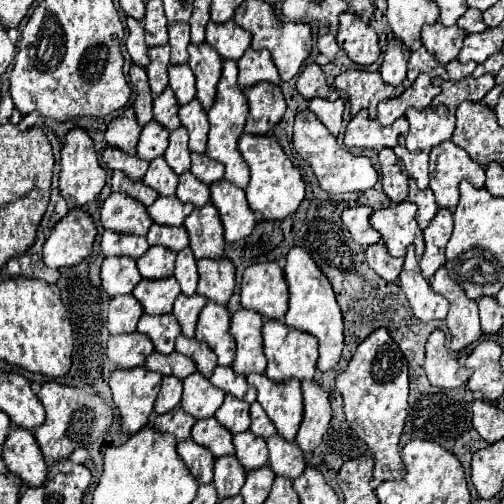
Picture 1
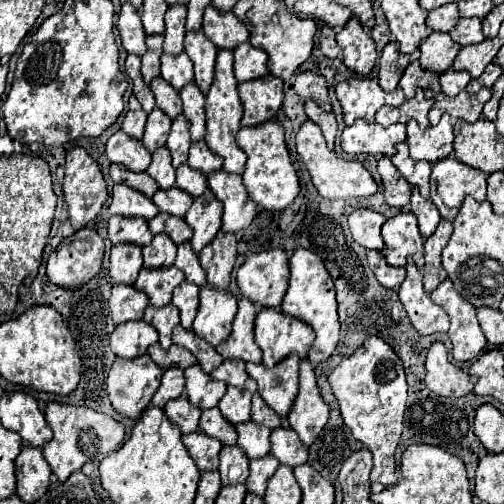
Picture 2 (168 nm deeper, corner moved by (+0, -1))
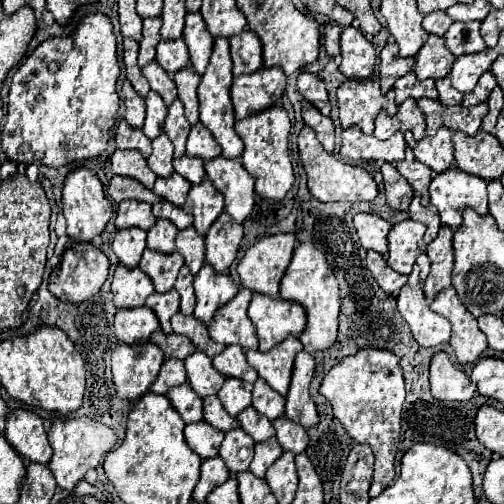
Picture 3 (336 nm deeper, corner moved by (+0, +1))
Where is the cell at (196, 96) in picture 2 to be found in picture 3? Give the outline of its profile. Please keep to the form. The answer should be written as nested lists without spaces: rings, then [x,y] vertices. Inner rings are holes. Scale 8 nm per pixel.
[[[180,69],[174,73],[174,83],[178,87],[178,97],[184,103],[186,109],[186,119],[194,125],[198,123],[198,97],[196,97],[196,89],[200,83],[200,75],[192,69]]]

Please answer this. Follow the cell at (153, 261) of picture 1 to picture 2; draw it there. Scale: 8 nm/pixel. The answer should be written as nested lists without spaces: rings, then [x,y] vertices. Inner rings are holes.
[[[156,235],[150,245],[142,249],[144,265],[148,269],[160,269],[174,265],[176,259],[176,243],[168,235]]]

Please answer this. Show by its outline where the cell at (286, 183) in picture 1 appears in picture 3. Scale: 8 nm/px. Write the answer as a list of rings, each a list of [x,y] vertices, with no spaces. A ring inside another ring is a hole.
[[[268,107],[266,111],[254,113],[236,121],[236,133],[244,141],[244,153],[240,157],[244,169],[256,179],[256,193],[266,199],[284,199],[294,183],[292,163],[288,157],[288,133],[290,133],[290,119],[282,107]]]

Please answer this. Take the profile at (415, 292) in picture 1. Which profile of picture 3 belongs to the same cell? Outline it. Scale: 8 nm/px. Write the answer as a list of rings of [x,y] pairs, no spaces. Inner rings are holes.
[[[414,265],[414,271],[408,277],[408,283],[400,289],[398,295],[398,311],[404,321],[410,325],[410,331],[418,345],[436,347],[440,343],[450,341],[450,325],[448,321],[434,313],[422,293],[422,283],[418,279],[420,269]]]

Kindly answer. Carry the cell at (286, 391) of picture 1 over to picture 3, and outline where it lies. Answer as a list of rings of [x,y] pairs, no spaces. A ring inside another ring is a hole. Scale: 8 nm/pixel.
[[[286,337],[280,345],[274,345],[268,353],[262,351],[246,351],[248,363],[258,371],[258,375],[280,395],[288,393],[294,357],[302,351],[298,337]]]

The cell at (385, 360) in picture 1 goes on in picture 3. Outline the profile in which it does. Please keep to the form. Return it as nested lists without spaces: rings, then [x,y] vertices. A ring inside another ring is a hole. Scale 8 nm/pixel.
[[[364,349],[358,351],[352,357],[342,359],[338,365],[334,365],[326,375],[324,381],[320,385],[320,395],[324,395],[328,399],[328,403],[332,405],[334,417],[344,425],[346,433],[356,441],[356,443],[366,443],[370,445],[376,461],[374,461],[374,481],[382,483],[384,487],[388,487],[396,475],[394,471],[394,457],[396,457],[396,449],[398,449],[398,437],[400,437],[400,415],[402,415],[402,403],[406,397],[404,391],[404,377],[398,365],[398,357],[392,355],[390,351],[384,349]]]

